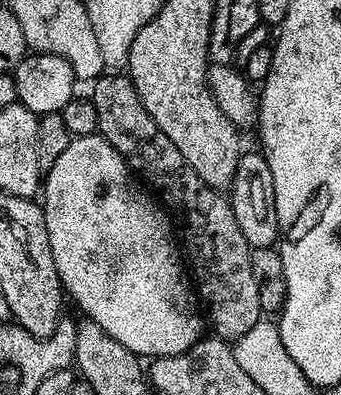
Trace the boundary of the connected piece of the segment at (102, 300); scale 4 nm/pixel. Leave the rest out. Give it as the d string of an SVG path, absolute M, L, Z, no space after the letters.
M96 133L72 138L68 148L53 161L51 167L46 168L45 178L41 183L41 206L45 217L45 229L49 233L49 249L53 253L53 265L57 269L57 277L61 281L64 292L69 296L70 302L72 299L84 311L82 314L86 318L93 320L97 325L101 325L101 329L105 329L105 333L109 333L109 337L113 337L113 341L121 341L121 345L125 345L125 349L129 349L133 354L140 357L146 357L146 355L158 357L185 353L201 338L205 331L205 323L201 318L201 311L196 300L193 295L193 300L191 300L191 295L187 292L187 283L183 280L185 267L181 262L181 251L177 246L177 235L173 230L173 220L170 214L140 186L131 168L121 157L121 153L117 153L117 149L113 149L113 145L109 145L109 141L105 141L102 135Z

